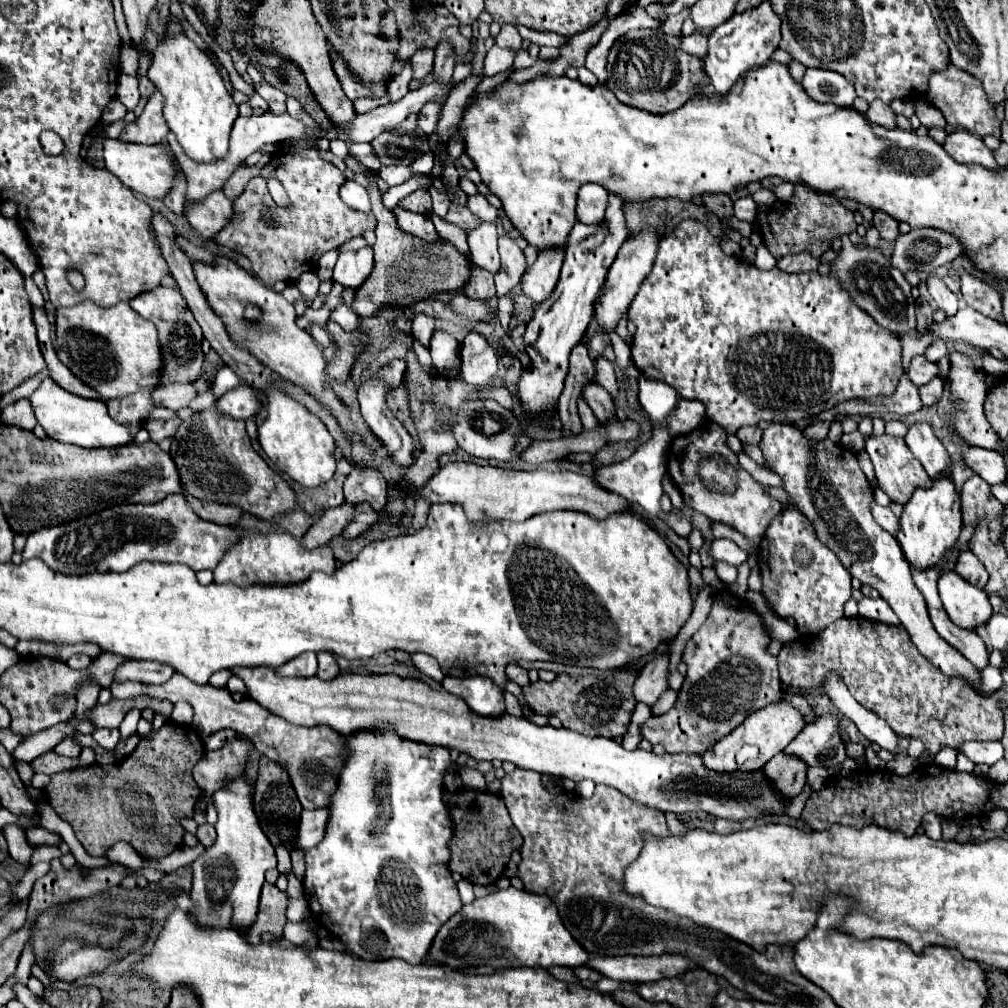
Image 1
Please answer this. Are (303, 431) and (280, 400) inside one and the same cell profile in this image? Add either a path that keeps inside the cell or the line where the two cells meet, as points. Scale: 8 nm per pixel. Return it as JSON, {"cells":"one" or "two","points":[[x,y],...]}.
{"cells":"one","points":[[290,420]]}

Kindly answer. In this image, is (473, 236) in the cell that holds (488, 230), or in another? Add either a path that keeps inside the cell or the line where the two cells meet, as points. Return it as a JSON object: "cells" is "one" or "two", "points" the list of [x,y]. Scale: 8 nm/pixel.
{"cells":"one","points":[[480,231]]}

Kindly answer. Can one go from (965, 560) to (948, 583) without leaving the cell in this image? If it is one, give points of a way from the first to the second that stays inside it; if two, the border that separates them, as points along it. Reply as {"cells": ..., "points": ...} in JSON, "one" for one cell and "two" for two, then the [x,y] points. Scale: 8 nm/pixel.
{"cells":"two","points":[[954,569],[958,572],[958,575],[963,576],[973,586],[977,586],[981,590],[985,589]]}

